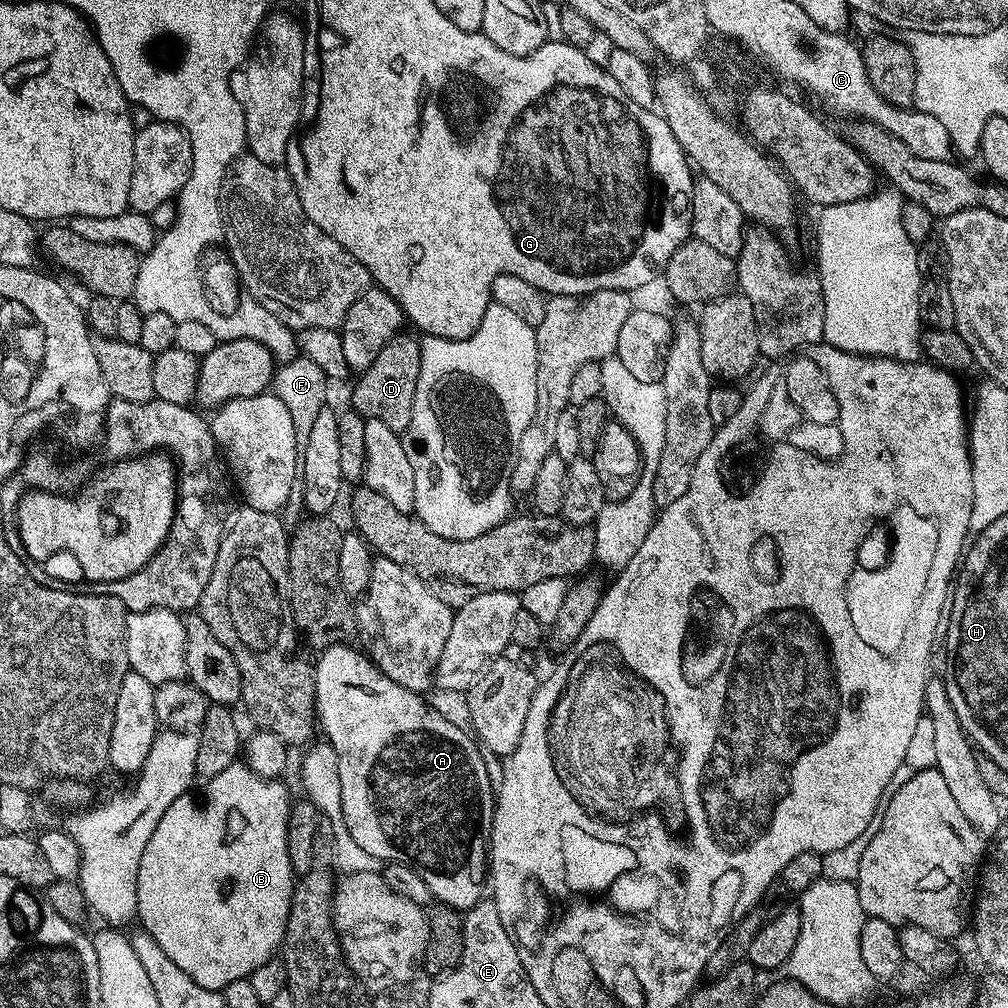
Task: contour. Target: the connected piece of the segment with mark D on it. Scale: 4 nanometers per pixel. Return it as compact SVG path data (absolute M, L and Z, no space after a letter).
M398 334L382 346L382 351L366 371L359 373L356 385L352 388L351 407L359 412L365 420L377 420L383 422L385 426L390 426L390 430L401 434L410 426L410 414L414 414L414 394L418 390L418 374L422 370L422 354L420 353L420 340L417 337L404 336Z

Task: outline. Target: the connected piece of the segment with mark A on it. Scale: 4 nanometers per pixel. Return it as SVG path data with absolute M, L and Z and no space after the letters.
M336 644L333 648L323 649L314 660L314 690L316 706L314 709L318 728L324 731L324 740L334 746L334 754L338 754L338 778L342 782L342 814L346 818L346 830L350 830L350 838L366 850L366 854L374 854L374 858L394 864L408 864L422 878L426 878L426 886L430 886L433 897L439 903L449 904L457 910L473 908L486 892L486 869L490 864L490 833L492 831L492 809L494 807L494 785L486 774L486 762L482 762L482 748L467 731L463 732L452 720L447 720L436 708L431 708L419 692L411 692L398 682L386 678L377 664L372 663L359 647L348 644Z

